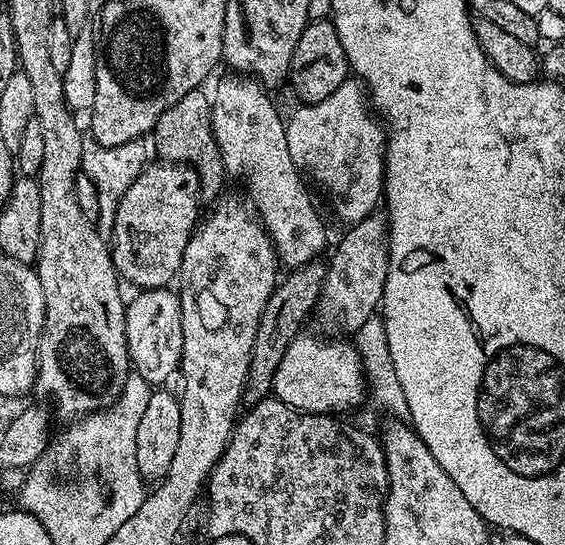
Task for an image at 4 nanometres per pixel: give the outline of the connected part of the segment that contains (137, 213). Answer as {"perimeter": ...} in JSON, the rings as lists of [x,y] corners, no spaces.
{"perimeter":[[[147,163],[123,194],[114,216],[111,235],[113,265],[117,268],[117,275],[126,285],[134,284],[134,289],[137,290],[168,288],[178,279],[183,262],[183,250],[187,250],[187,242],[193,237],[199,224],[197,207],[202,207],[203,204],[201,183],[194,168],[190,168],[188,164],[156,163]]]}

